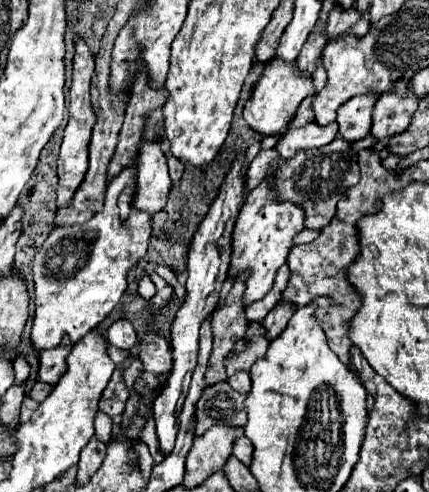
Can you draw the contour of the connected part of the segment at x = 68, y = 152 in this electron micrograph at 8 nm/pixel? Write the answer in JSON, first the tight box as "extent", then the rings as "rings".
{"extent":[56,39,96,207],"rings":[[[76,39],[76,55],[74,55],[74,75],[72,75],[72,87],[70,87],[70,119],[64,129],[64,139],[60,147],[58,157],[58,189],[56,189],[56,207],[68,207],[72,203],[72,197],[78,189],[78,185],[84,179],[84,173],[88,169],[88,141],[92,135],[92,125],[96,123],[92,107],[90,107],[90,79],[94,73],[94,55],[86,47],[82,39]]]}

